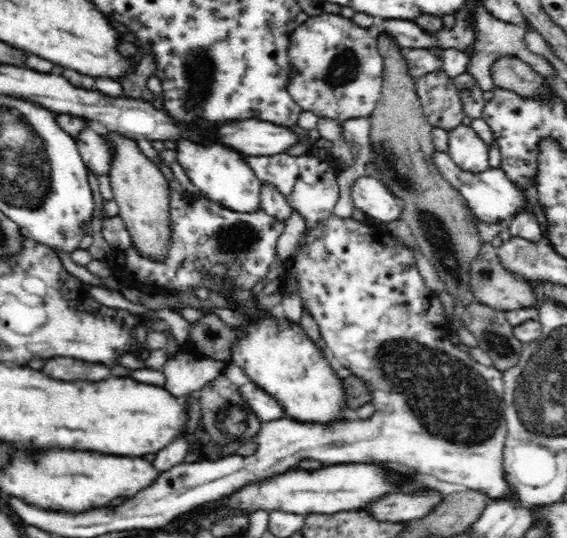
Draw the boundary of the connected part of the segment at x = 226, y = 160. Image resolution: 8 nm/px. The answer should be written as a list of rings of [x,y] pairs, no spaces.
[[[184,136],[175,143],[178,164],[184,169],[190,182],[202,191],[207,199],[236,212],[251,213],[262,209],[260,201],[262,181],[250,169],[246,156],[217,142],[195,142],[195,138],[189,136]]]

